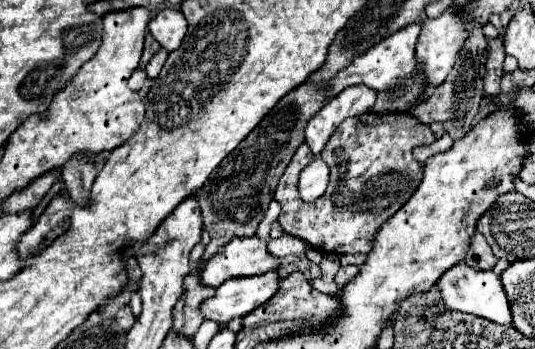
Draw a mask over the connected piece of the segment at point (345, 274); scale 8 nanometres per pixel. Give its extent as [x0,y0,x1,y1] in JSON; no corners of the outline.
[336,266,358,288]

